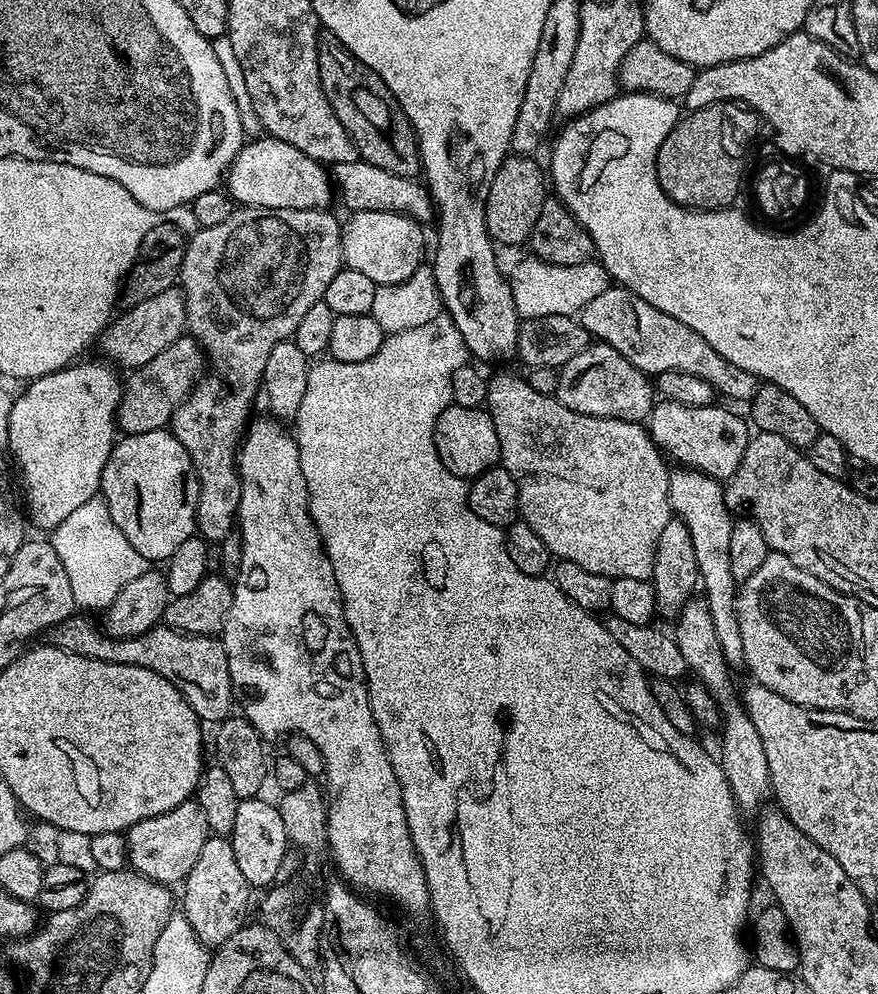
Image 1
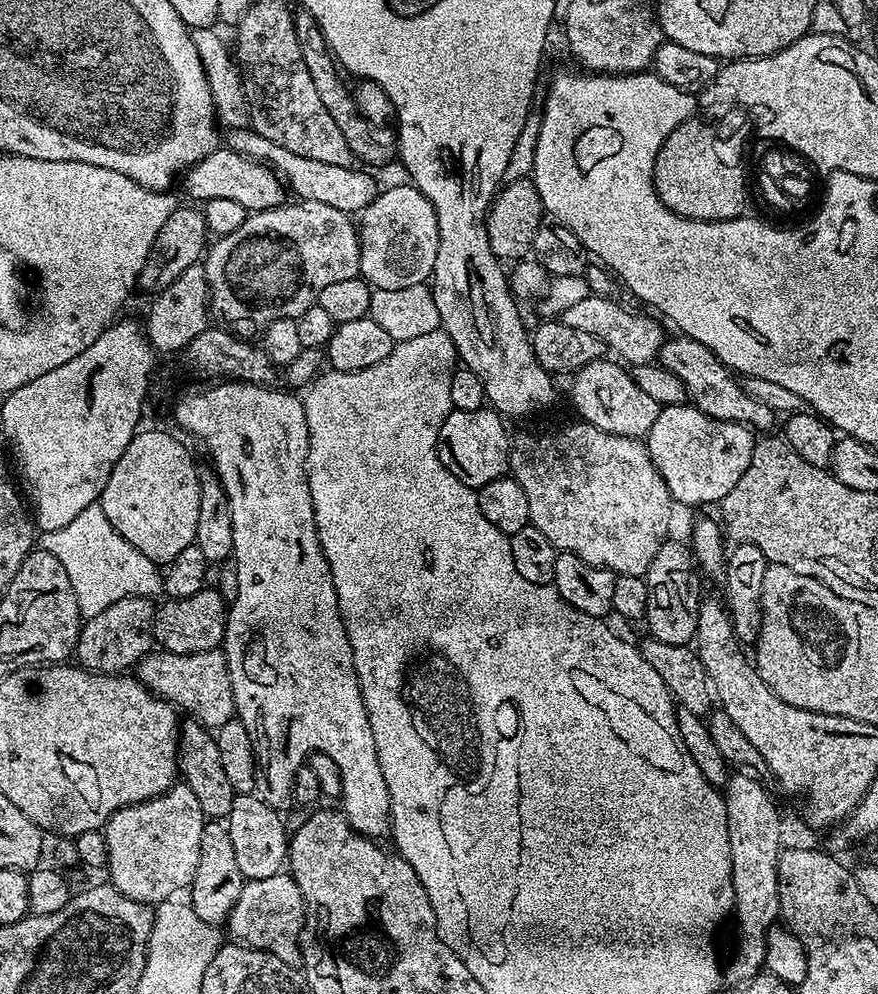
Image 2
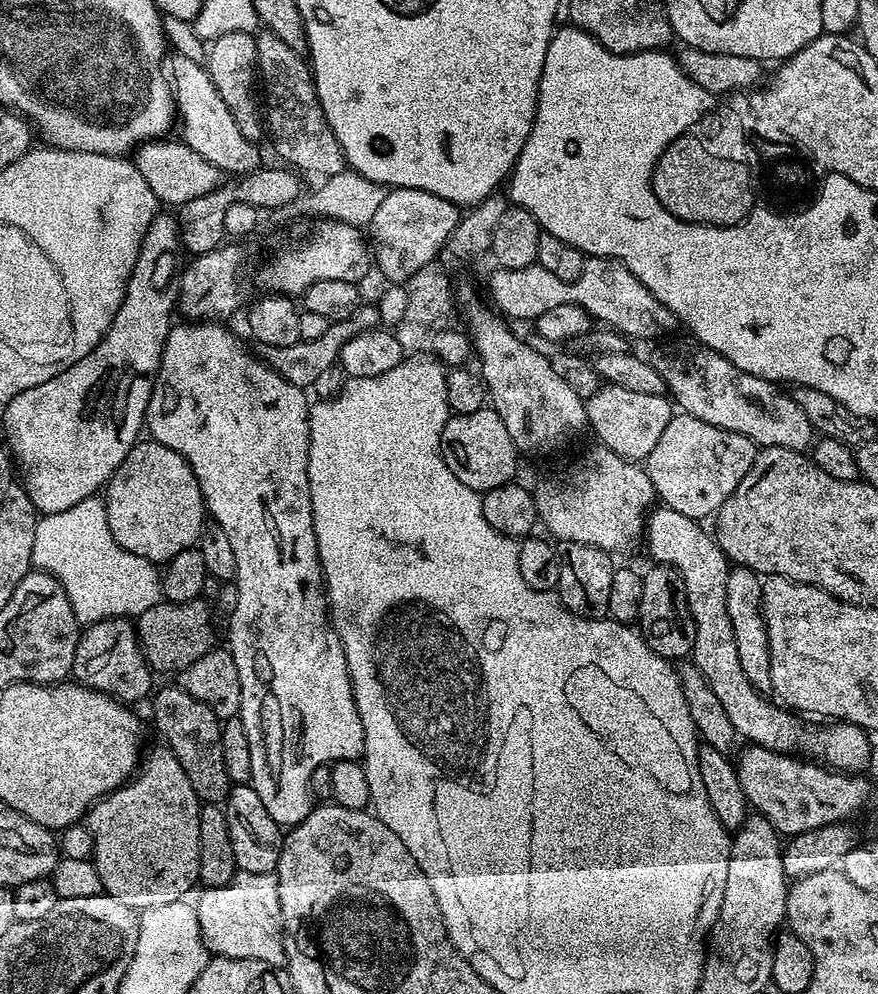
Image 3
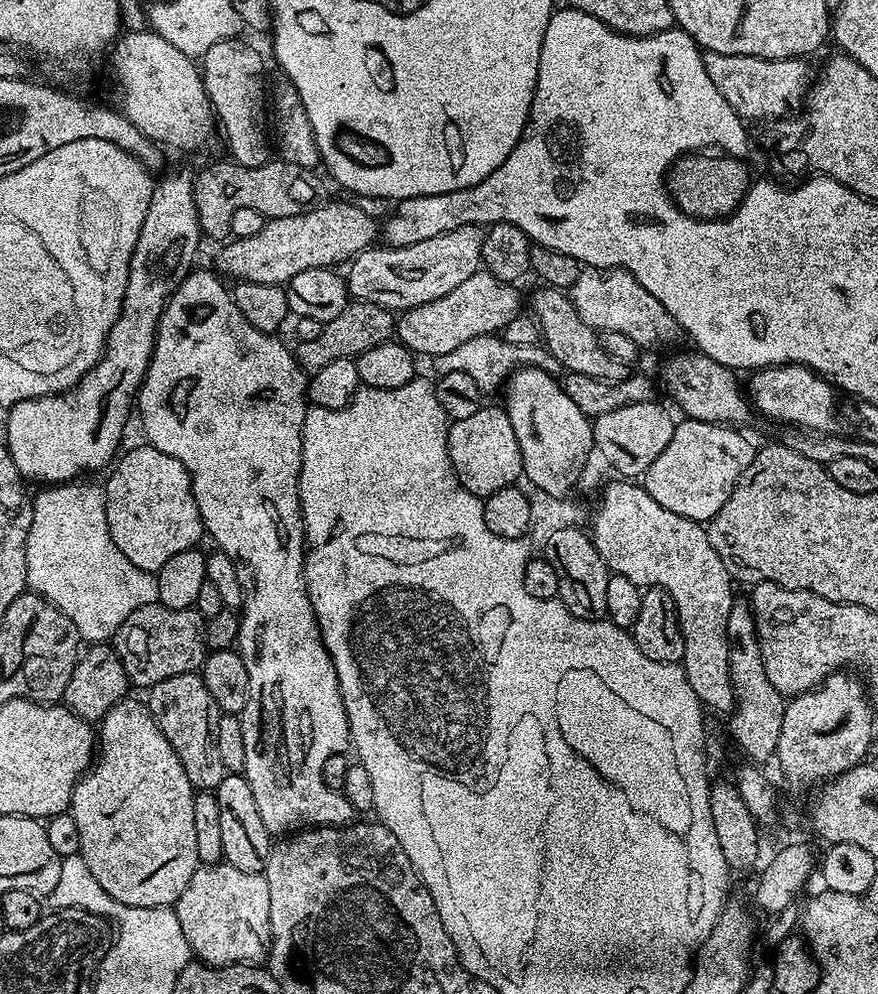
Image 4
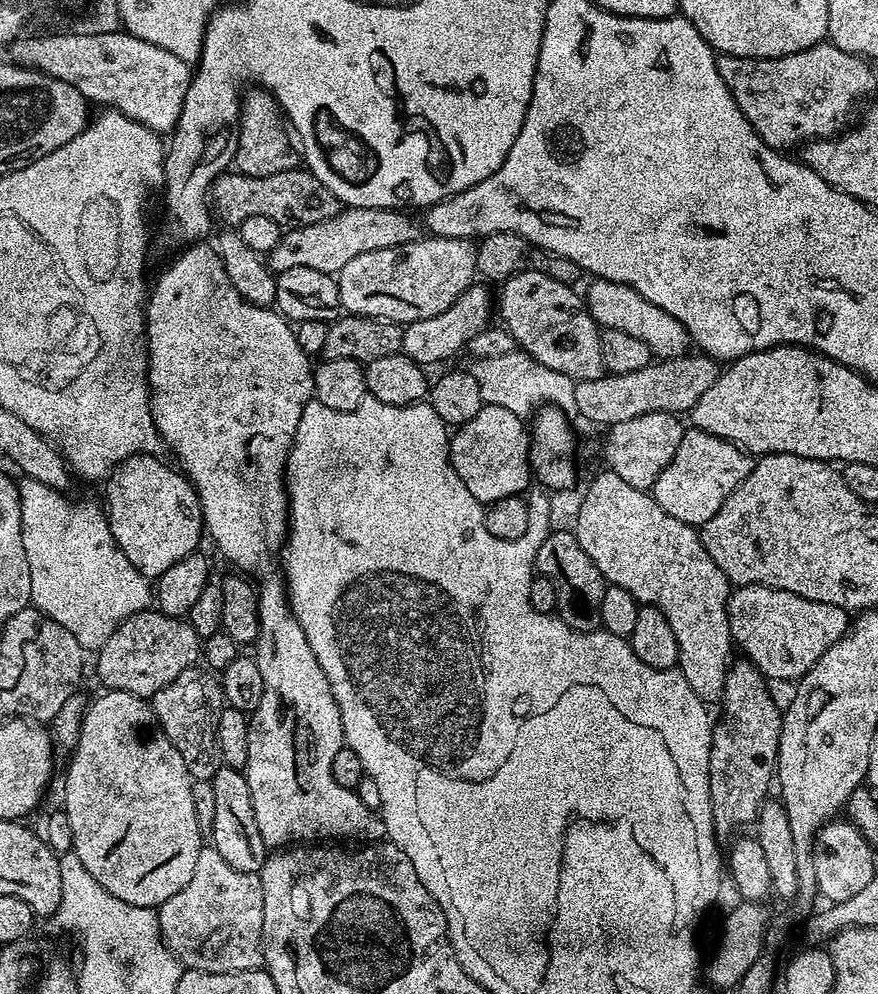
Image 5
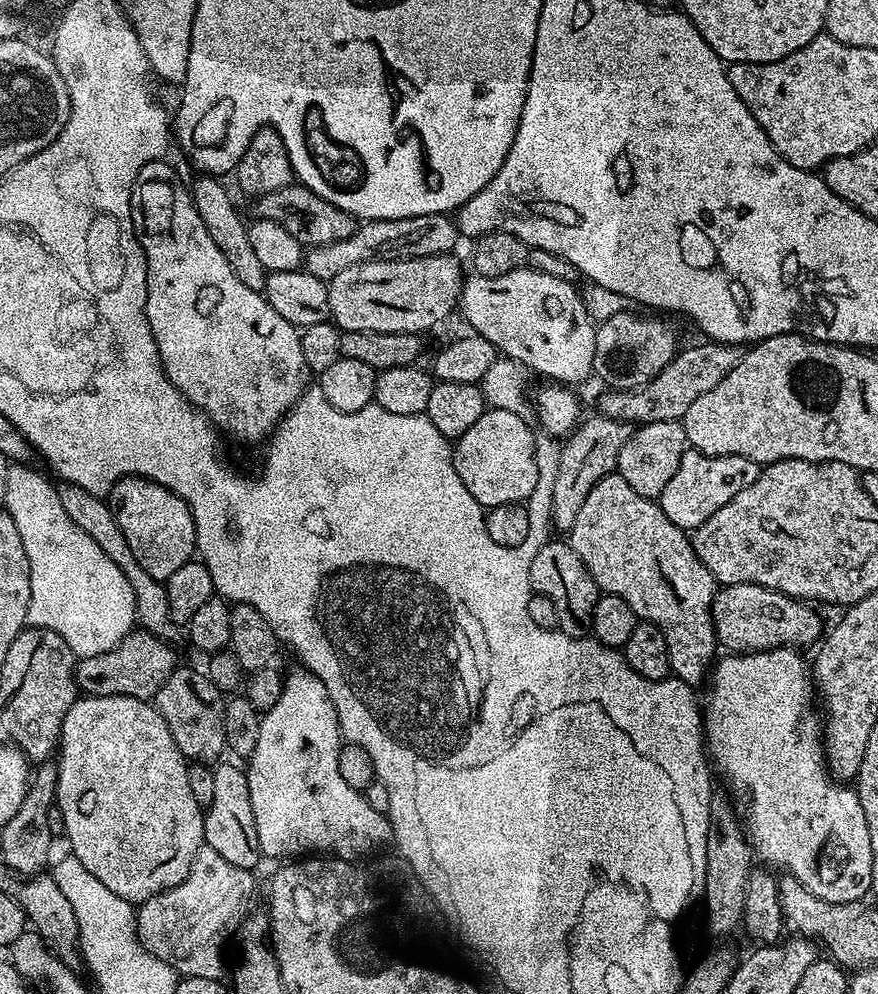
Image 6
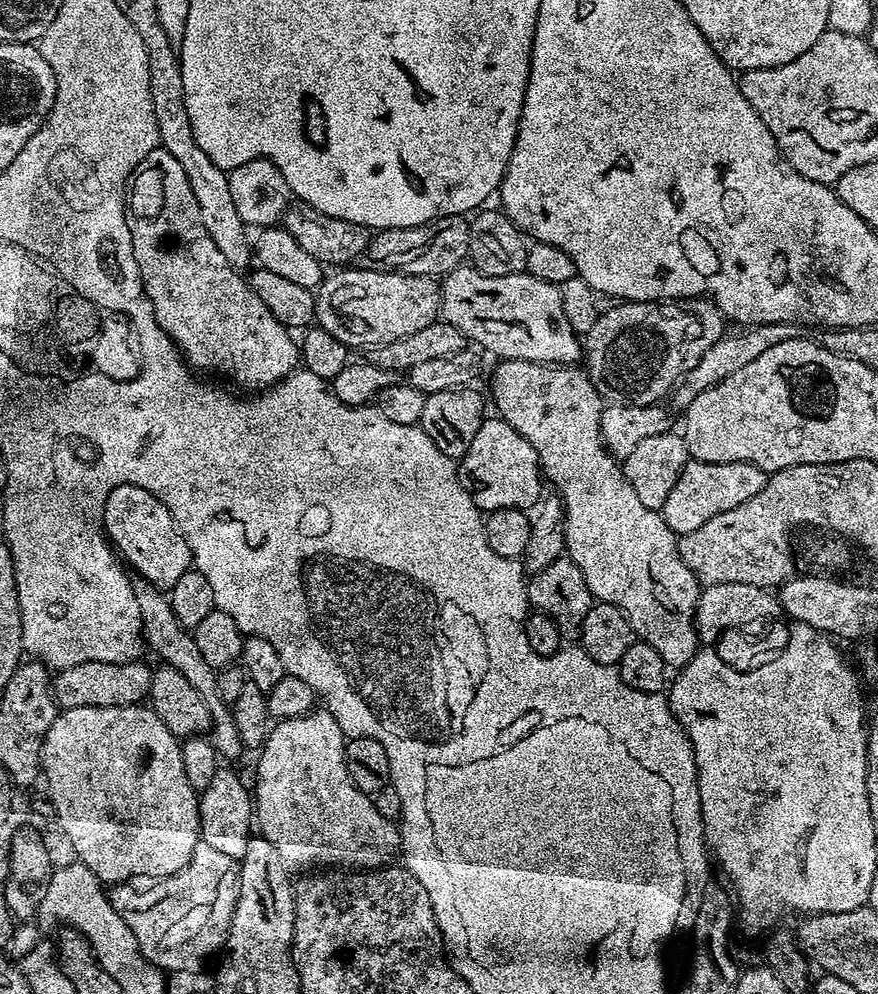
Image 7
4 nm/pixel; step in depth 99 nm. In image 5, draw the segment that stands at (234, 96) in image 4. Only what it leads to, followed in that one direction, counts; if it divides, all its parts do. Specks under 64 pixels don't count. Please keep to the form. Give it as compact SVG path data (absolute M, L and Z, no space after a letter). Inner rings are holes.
M264 89L248 91L241 99L239 134L233 160L235 169L244 176L265 177L299 167L300 154L293 145L290 146L292 138L280 104Z

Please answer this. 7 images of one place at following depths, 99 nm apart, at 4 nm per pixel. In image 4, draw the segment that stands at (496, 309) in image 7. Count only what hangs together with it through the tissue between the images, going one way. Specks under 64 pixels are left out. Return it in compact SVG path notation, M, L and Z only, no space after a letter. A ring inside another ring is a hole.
M547 286L537 289L532 296L530 312L540 324L543 346L557 359L561 369L608 381L624 380L630 375L629 365L618 362L618 358L609 354L598 332L578 316L567 291Z

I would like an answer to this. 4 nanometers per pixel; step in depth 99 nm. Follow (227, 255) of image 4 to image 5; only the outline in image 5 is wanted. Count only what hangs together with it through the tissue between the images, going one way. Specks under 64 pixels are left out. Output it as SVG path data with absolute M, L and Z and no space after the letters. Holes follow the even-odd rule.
M345 207L329 220L287 229L281 235L280 244L267 253L266 263L277 274L294 270L294 266L310 266L310 270L338 274L342 266L358 258L358 254L370 254L370 250L390 250L390 246L402 246L421 239L421 225L412 224L408 216L411 215L407 211L394 208Z

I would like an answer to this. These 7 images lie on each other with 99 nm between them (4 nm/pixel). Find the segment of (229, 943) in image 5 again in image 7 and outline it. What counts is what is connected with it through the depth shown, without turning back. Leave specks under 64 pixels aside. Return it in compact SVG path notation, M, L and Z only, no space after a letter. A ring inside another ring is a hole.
M201 842L178 874L149 884L149 888L135 888L132 882L115 885L110 892L112 905L154 967L168 974L198 971L200 960L225 947L240 893L240 862Z

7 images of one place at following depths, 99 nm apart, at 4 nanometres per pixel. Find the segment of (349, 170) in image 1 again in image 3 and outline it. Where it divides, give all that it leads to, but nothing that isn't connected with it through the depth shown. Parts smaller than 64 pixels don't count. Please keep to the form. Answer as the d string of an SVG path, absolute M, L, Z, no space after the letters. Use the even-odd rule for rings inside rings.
M176 54L172 60L170 80L174 85L178 132L180 128L178 136L184 145L194 150L194 154L202 154L202 158L220 169L221 173L236 172L232 174L242 177L257 171L262 164L257 145L243 136L205 67L183 54Z

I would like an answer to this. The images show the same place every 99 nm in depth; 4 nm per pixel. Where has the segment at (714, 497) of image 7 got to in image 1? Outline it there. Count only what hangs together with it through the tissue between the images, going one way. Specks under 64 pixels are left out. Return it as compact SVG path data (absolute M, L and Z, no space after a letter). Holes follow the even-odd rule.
M663 398L657 399L648 415L646 427L652 441L656 443L665 457L672 456L685 468L693 468L718 481L726 482L738 470L742 454L750 439L750 424L747 419L735 416L728 408L721 406L682 406Z

